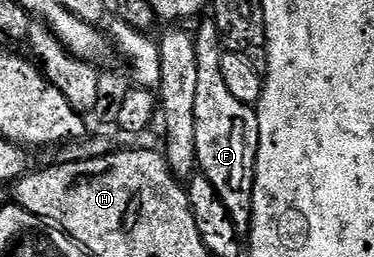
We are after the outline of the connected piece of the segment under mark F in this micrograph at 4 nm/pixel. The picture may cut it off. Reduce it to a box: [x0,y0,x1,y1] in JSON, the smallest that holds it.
[193,20,259,236]

